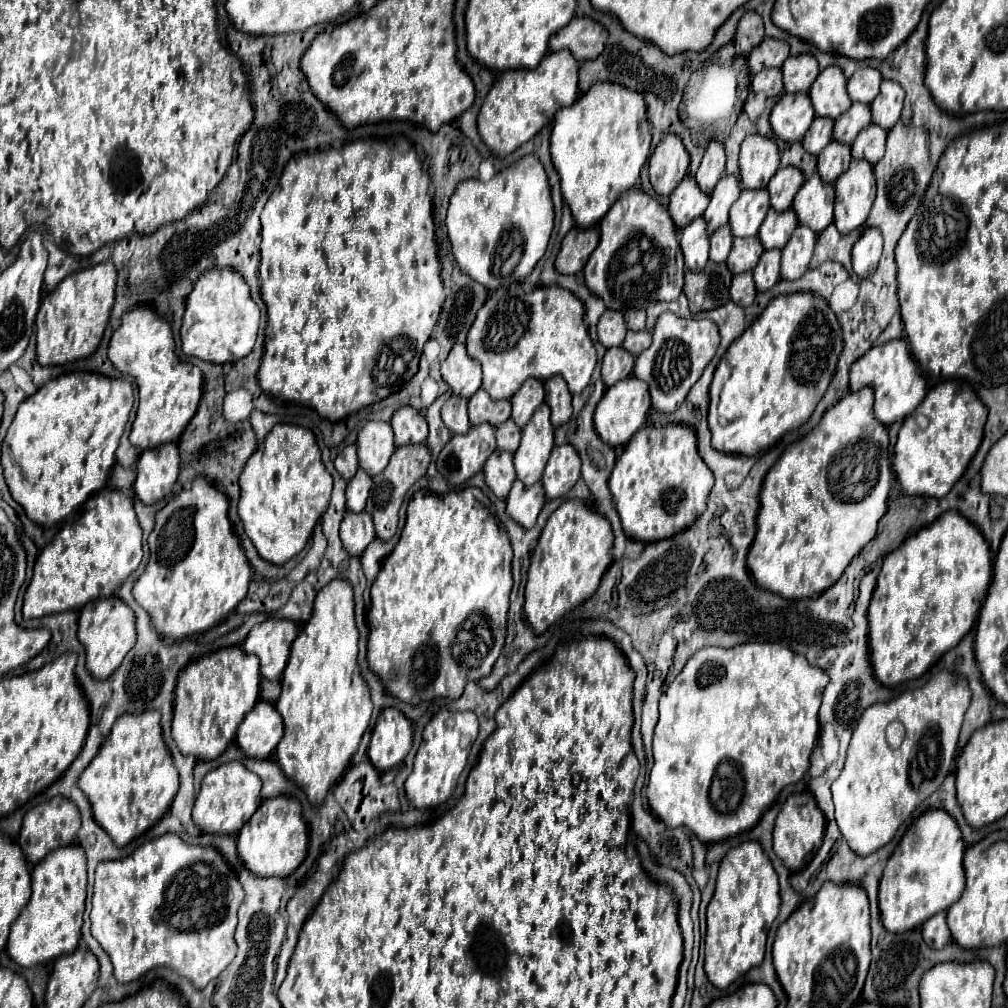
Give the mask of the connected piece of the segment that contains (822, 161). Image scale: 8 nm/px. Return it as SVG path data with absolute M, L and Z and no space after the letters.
M830 141L818 155L818 175L824 183L834 183L850 165L850 145Z

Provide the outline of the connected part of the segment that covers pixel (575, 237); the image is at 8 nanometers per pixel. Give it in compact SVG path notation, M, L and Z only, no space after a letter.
M578 227L570 229L556 257L556 271L562 275L580 273L590 253L596 249L598 241L600 241L600 235L596 229L578 229Z

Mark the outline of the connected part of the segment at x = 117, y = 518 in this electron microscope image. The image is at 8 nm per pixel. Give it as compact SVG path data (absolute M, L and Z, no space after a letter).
M102 489L92 495L38 555L34 577L24 595L24 617L32 619L62 611L78 611L92 599L114 595L142 561L140 539L142 529L130 497L116 489Z

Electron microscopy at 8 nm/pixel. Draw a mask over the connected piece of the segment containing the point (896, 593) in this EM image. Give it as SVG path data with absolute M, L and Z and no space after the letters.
M948 511L892 551L882 565L868 609L870 661L884 687L926 673L970 631L988 595L992 557L982 533L960 513Z

